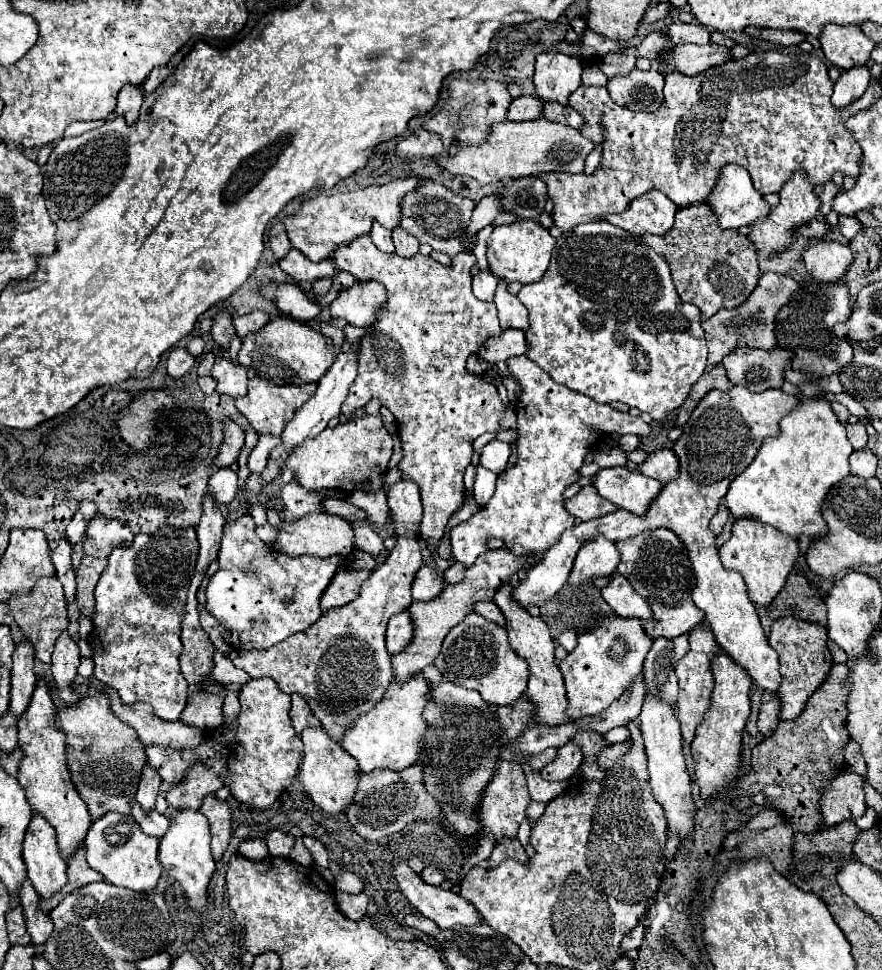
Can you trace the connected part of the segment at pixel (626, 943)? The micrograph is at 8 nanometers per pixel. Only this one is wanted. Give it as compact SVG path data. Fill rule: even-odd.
M643 924L635 926L635 928L621 940L621 952L625 952L625 950L637 950L637 948L641 946L641 942L643 942L643 932L645 932L645 926L643 926Z

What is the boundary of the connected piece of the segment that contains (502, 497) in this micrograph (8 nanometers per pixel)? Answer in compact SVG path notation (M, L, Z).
M527 356L507 360L513 376L519 380L523 392L515 404L519 418L517 462L497 478L497 490L489 504L480 508L471 520L451 530L453 560L471 566L479 554L487 550L485 540L497 536L515 556L533 558L531 564L543 560L545 552L559 542L561 534L573 526L571 514L563 506L563 490L577 482L579 468L587 452L599 438L611 432L649 436L651 428L641 416L619 412L609 404L599 404L563 384L551 380Z

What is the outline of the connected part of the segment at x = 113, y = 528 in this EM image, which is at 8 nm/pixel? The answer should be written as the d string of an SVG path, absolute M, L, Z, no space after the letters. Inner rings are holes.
M93 516L89 520L89 526L85 530L83 540L83 552L87 556L109 556L113 548L117 546L131 546L133 544L133 532L129 524L121 520L105 520L103 516Z

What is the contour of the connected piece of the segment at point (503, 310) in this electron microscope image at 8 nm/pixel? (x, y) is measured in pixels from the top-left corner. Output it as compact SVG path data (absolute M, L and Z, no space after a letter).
M499 280L493 302L495 302L497 310L499 310L499 320L501 320L501 328L503 330L505 328L521 328L521 330L527 330L527 326L529 326L527 308L519 302L517 296L509 294L507 282Z

